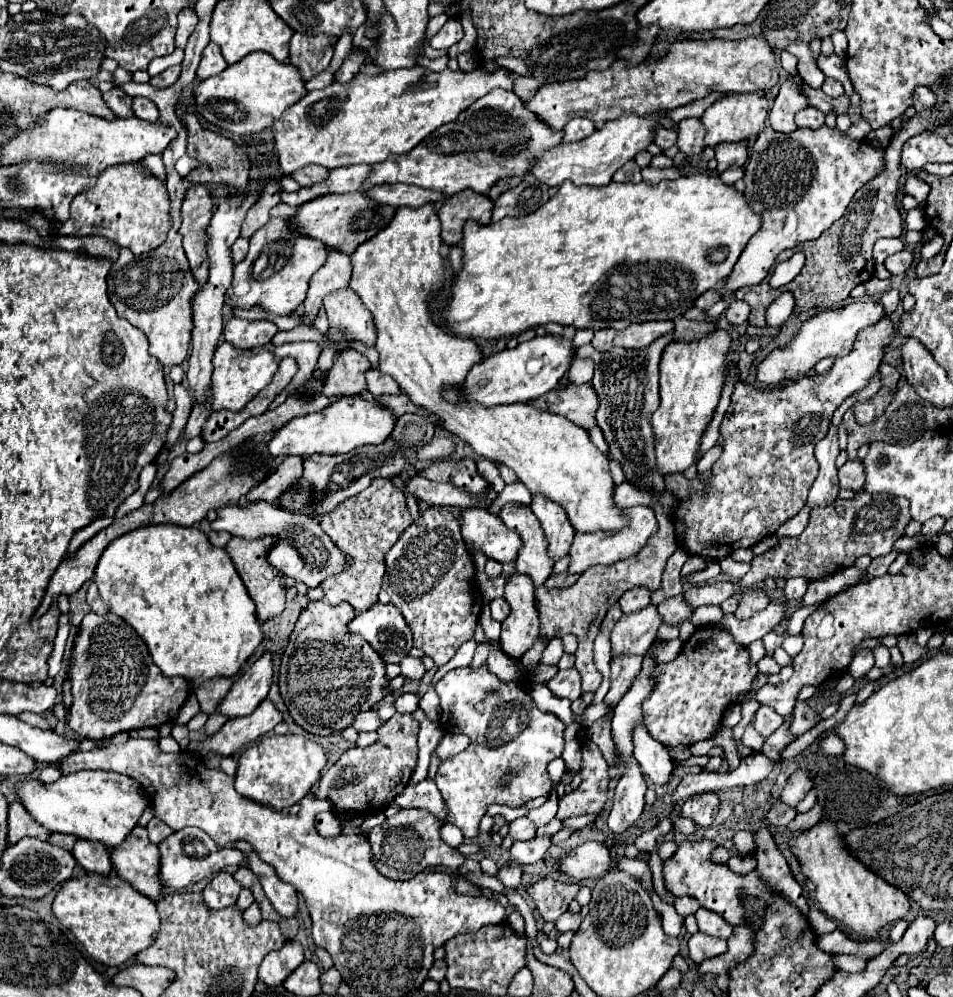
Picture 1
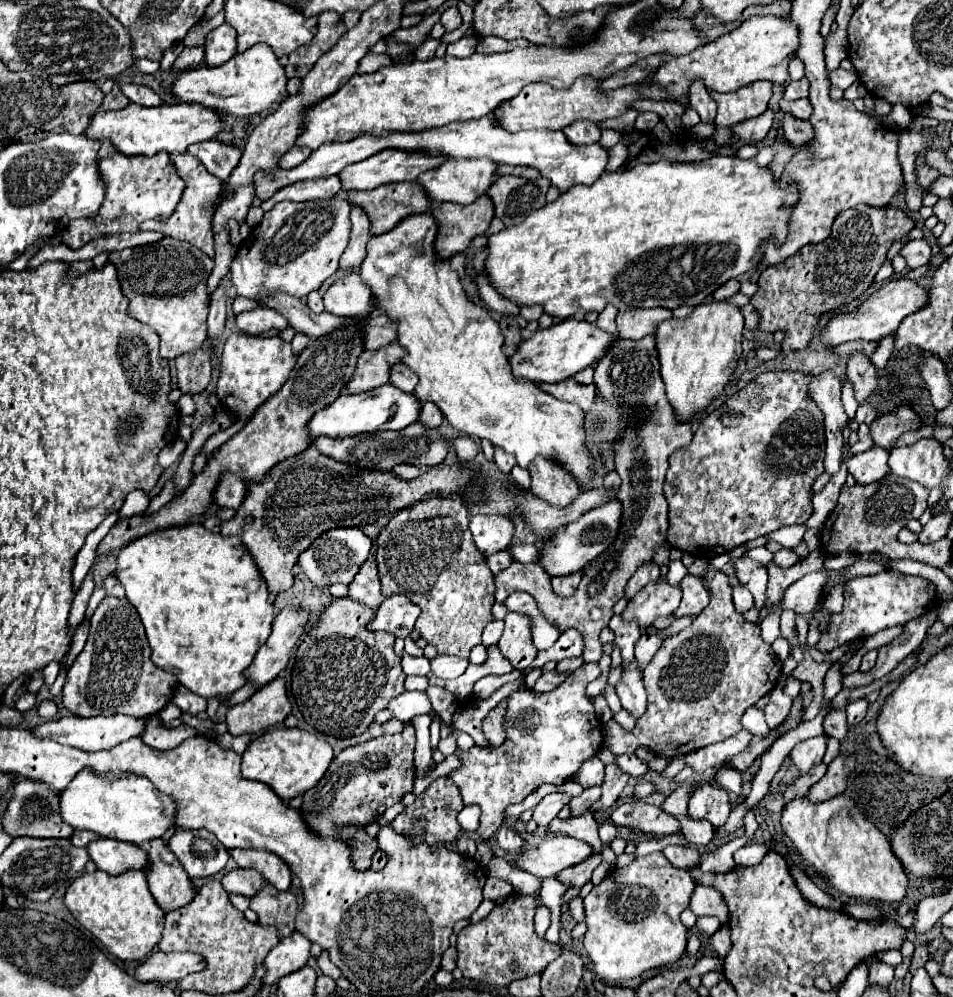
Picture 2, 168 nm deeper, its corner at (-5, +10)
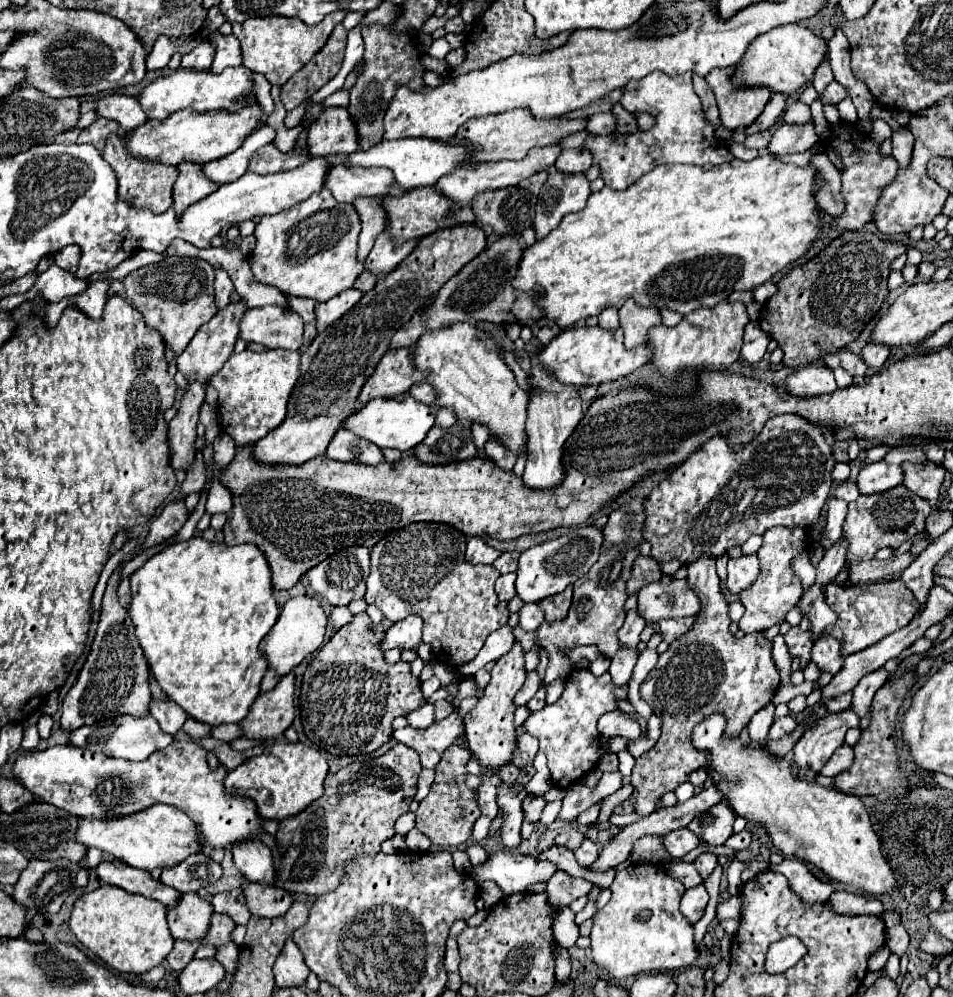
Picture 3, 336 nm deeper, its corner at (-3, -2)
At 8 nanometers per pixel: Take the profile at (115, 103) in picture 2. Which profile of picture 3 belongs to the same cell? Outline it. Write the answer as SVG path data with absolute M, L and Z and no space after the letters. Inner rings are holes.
M98 118L94 124L90 124L88 128L82 130L82 134L78 136L78 144L92 144L102 152L102 146L108 138L108 134L118 134L120 126L114 120L108 118Z

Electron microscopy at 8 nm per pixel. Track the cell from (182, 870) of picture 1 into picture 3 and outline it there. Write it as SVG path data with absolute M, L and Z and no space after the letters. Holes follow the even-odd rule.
M198 852L190 854L190 858L182 860L178 866L162 868L160 880L166 886L172 886L184 894L184 892L198 892L200 888L214 884L220 876L222 876L222 866L214 862L208 854Z

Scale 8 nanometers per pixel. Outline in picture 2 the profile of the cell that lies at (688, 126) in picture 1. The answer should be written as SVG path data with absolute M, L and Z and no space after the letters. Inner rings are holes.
M696 78L690 86L690 106L700 114L702 122L712 122L716 116L716 102L708 94L708 90L700 78Z

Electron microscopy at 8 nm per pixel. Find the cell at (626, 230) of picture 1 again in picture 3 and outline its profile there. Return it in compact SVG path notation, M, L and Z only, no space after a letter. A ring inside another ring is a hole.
M762 154L750 162L744 160L732 160L730 164L722 166L686 166L686 164L666 164L658 166L646 176L642 176L634 186L626 190L612 190L612 188L602 188L598 192L592 192L584 210L566 214L558 228L554 228L546 238L536 240L532 246L526 246L522 250L522 258L518 264L516 278L512 280L512 286L516 290L522 290L534 298L534 302L542 308L542 312L554 320L562 330L570 328L578 320L586 320L590 316L598 316L606 308L622 308L622 304L632 298L640 306L654 306L658 310L672 310L678 314L690 314L696 308L712 308L720 302L724 302L734 290L754 290L762 282L770 280L776 272L780 272L784 266L790 262L798 260L810 246L812 240L820 236L820 222L816 214L816 202L814 202L814 168L804 166L798 168L794 164L782 164L774 160L770 154Z

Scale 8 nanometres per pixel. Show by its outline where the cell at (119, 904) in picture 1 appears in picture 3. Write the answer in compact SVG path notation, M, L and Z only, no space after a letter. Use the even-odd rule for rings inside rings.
M108 884L82 894L74 902L70 930L110 968L128 974L144 974L152 970L170 954L174 946L174 938L166 924L166 906L162 906L162 902L144 898L142 894L130 894Z

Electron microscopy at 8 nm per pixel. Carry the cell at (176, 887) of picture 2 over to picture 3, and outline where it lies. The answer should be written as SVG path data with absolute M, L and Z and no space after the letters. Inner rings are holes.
M182 894L176 906L168 906L168 926L174 938L198 940L206 934L212 914L212 904L198 894Z

